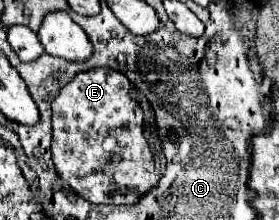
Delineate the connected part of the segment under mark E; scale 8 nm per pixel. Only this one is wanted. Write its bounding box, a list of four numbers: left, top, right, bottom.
[53,68,159,204]

